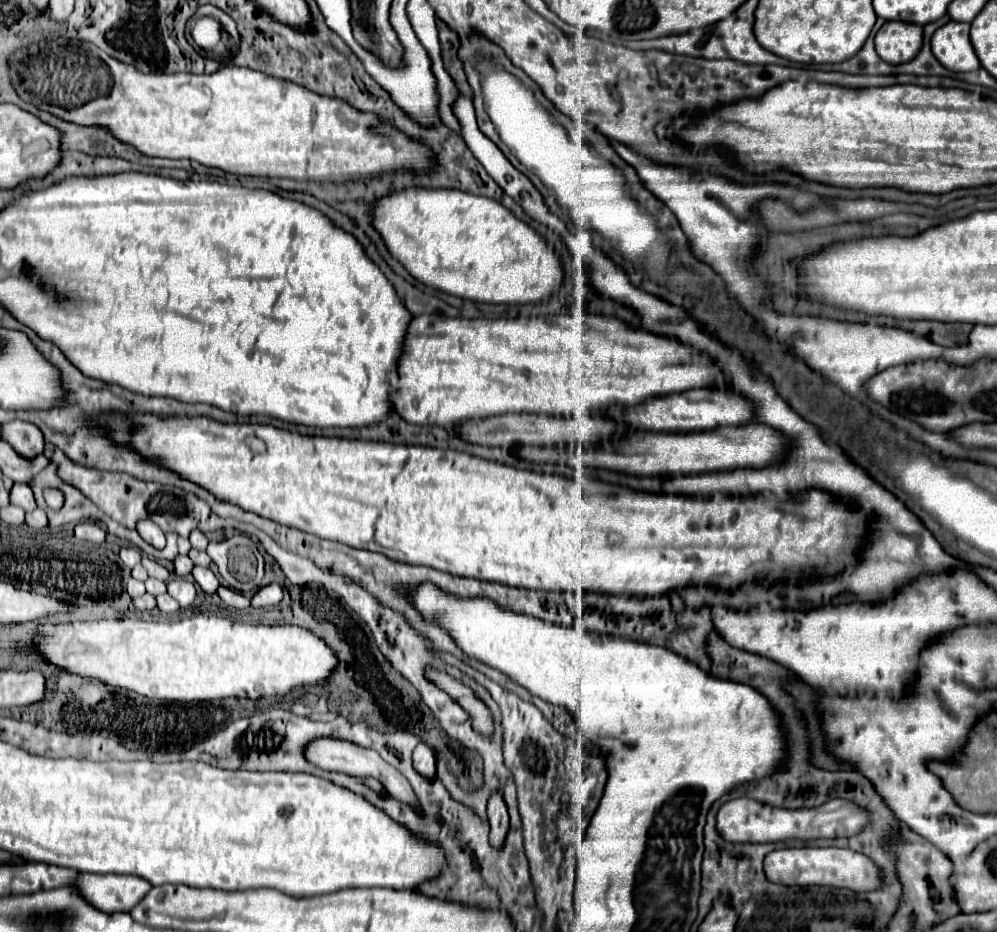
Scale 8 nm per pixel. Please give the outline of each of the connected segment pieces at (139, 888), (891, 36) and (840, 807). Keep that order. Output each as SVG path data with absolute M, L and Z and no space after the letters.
M83 875L85 879L77 883L77 889L81 889L81 895L85 895L93 907L105 913L131 911L153 887L149 881L135 875Z
M887 21L875 37L875 49L887 63L907 63L921 49L923 27L903 21Z
M731 799L717 813L717 831L723 839L739 843L779 843L789 839L837 839L855 837L869 825L869 811L859 807L849 799L829 799L821 807L801 807L801 809L781 809L759 803L755 799Z

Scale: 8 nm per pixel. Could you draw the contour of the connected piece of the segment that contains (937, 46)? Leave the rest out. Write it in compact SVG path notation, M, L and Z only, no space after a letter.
M949 21L947 25L939 27L931 39L933 55L949 71L965 73L977 71L981 67L969 39L969 29L971 29L969 23Z

